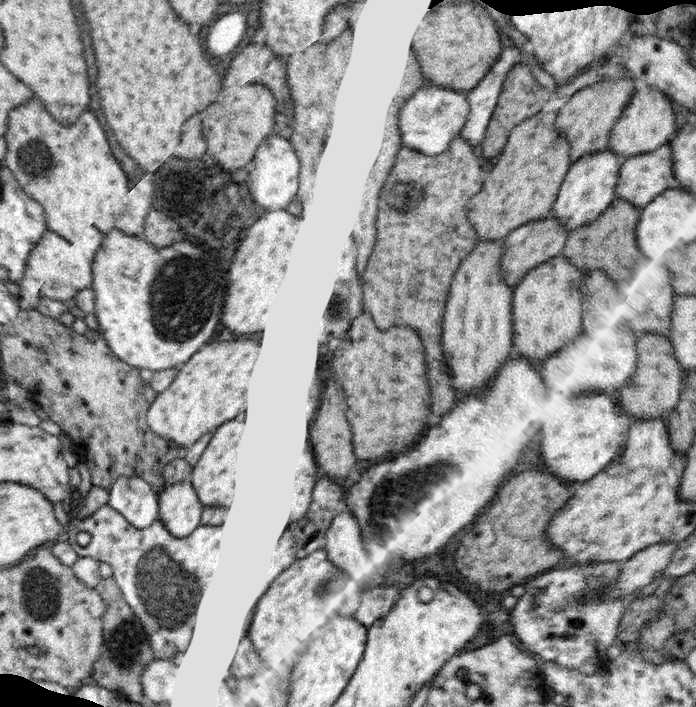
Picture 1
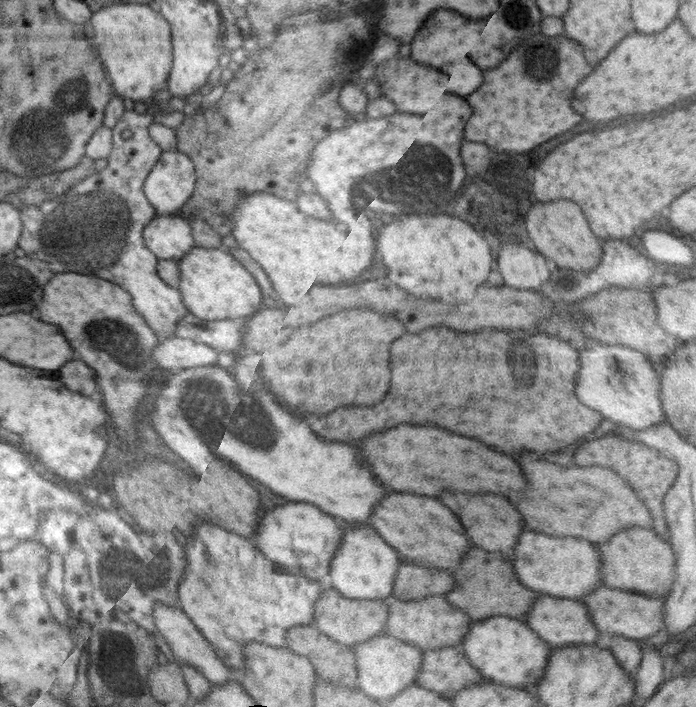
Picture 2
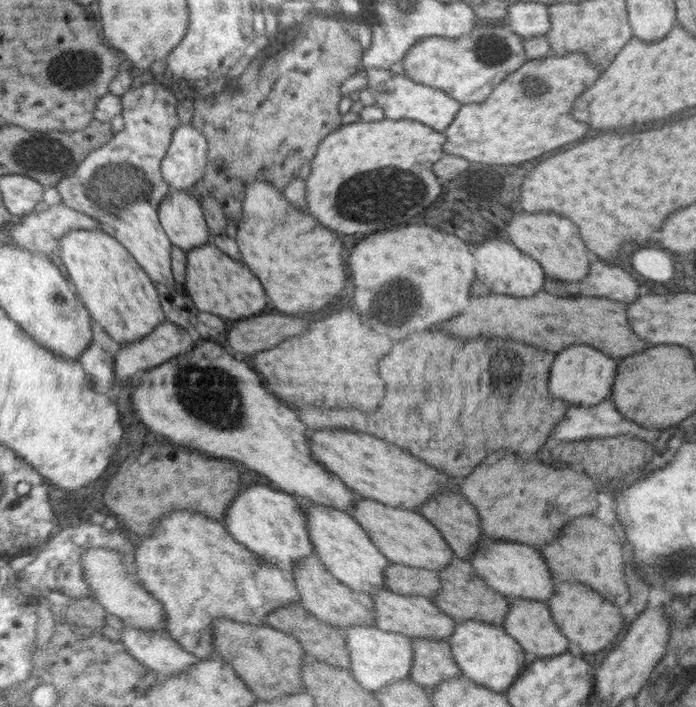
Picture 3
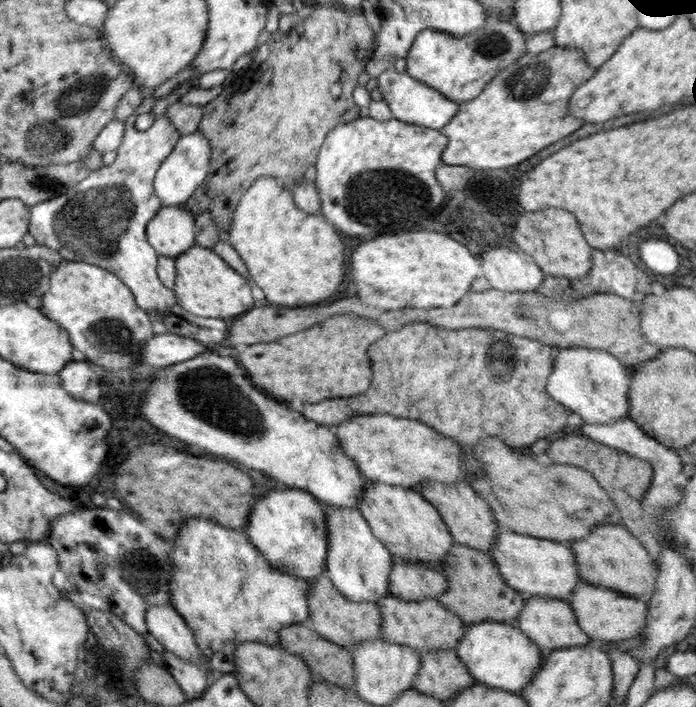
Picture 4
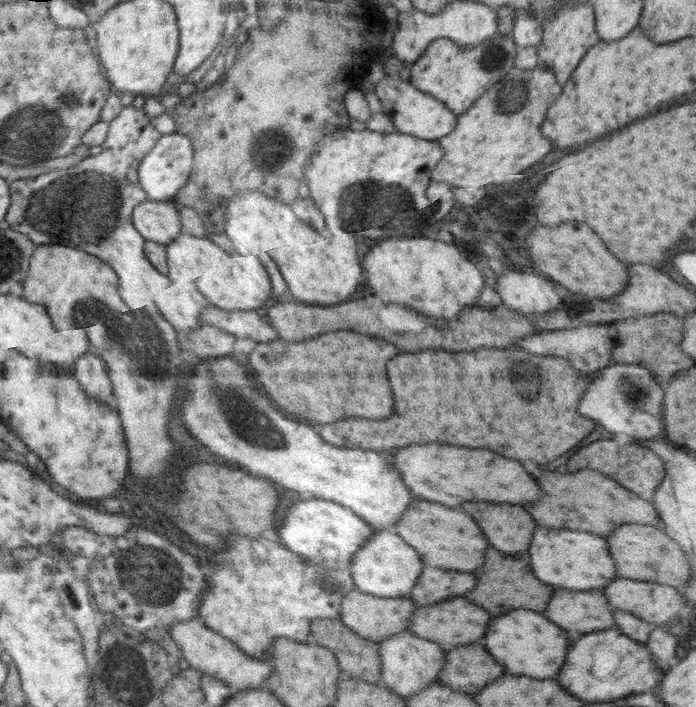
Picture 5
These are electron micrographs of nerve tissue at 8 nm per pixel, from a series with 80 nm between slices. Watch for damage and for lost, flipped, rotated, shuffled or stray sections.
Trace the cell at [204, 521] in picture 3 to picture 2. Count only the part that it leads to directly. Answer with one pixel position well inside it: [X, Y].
[217, 597]

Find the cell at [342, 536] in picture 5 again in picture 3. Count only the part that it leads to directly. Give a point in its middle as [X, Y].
[273, 524]

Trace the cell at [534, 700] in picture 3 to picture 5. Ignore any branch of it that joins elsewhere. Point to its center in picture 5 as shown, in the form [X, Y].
[604, 665]

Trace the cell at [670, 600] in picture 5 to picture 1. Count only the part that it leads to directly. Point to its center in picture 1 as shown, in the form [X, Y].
[644, 125]

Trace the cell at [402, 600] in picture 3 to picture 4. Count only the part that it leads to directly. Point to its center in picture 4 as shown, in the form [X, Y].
[426, 626]

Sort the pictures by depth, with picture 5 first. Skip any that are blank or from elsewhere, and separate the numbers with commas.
5, 2, 4, 1, 3

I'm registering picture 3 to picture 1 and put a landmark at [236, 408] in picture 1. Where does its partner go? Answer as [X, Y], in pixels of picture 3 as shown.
[274, 296]

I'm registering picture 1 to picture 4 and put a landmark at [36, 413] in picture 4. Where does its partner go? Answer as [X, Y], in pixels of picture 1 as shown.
[406, 642]

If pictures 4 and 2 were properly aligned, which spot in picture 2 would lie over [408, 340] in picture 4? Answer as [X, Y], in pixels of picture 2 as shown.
[428, 338]

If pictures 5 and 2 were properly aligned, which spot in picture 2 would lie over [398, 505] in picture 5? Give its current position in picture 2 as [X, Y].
[380, 503]

